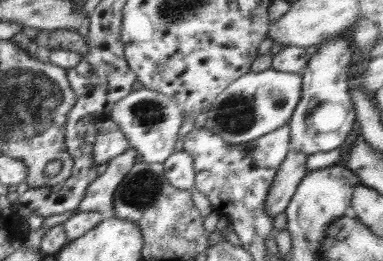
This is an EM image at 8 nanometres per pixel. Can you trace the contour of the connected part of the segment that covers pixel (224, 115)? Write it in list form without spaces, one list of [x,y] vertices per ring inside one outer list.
[[[272,67],[263,72],[244,74],[244,77],[232,82],[215,98],[212,106],[206,111],[208,117],[203,127],[219,134],[233,145],[255,141],[256,138],[264,137],[289,124],[295,114],[295,108],[302,100],[302,83],[300,74],[288,74]]]

